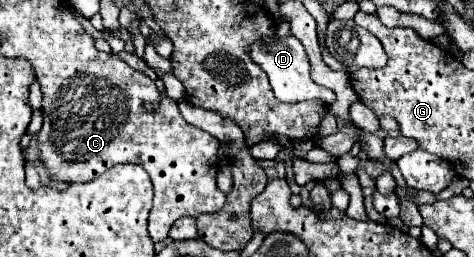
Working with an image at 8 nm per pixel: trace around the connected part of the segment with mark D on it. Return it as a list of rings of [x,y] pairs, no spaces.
[[[264,36],[254,42],[250,56],[268,74],[270,84],[274,86],[272,88],[274,96],[280,102],[302,102],[302,100],[318,98],[318,100],[326,102],[328,106],[334,104],[336,94],[330,88],[322,88],[320,84],[314,84],[314,80],[310,76],[310,62],[306,58],[306,50],[302,48],[302,42],[298,42],[298,38],[294,38],[294,36],[286,36],[286,38]]]

